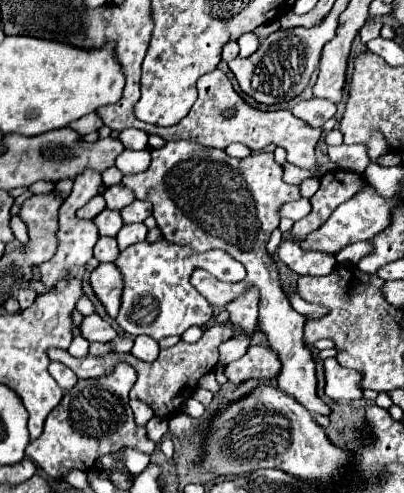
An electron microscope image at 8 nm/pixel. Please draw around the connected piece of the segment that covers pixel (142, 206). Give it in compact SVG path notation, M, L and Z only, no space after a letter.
M134 201L132 205L124 207L120 213L122 213L124 223L138 223L152 215L152 205L148 201Z

